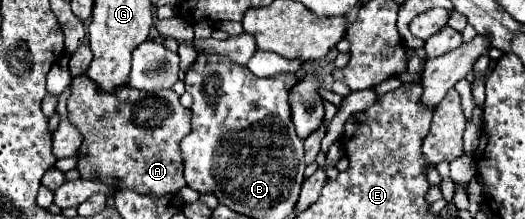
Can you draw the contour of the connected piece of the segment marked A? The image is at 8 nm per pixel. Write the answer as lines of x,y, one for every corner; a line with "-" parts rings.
80,75
72,81
72,95
68,99
68,117
84,135
84,141
78,151
78,171
84,179
100,181
108,185
110,191
128,189
136,193
152,193
152,195
168,195
180,191
184,181
182,167
182,151
180,141
190,133
190,109
182,107
178,95
172,89
156,89
156,95
124,87
116,97
108,97
106,93
96,91
92,81
86,75

